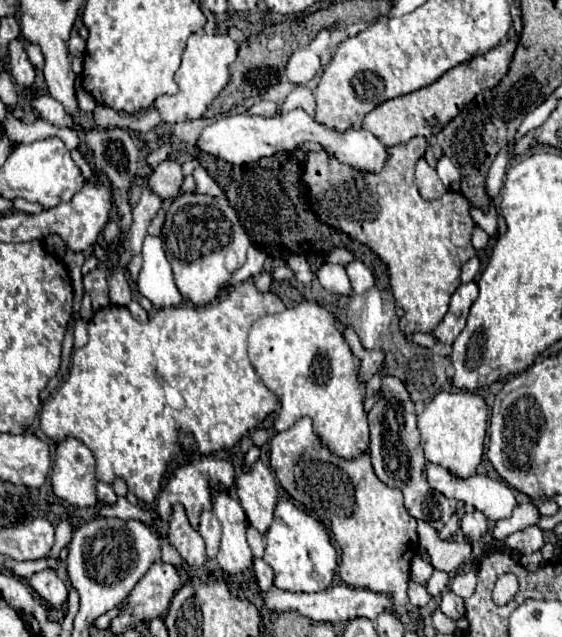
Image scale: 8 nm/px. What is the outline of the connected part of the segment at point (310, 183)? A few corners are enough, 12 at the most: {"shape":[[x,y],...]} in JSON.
{"shape":[[428,140],[378,174],[310,152],[324,224],[388,266],[404,334],[432,332],[476,254],[468,200],[418,194]]}

